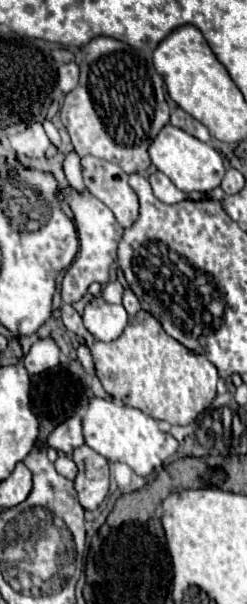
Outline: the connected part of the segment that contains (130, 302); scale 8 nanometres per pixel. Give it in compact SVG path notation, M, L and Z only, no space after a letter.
M126 288L126 292L124 292L124 300L122 300L122 306L126 308L126 312L128 312L130 316L134 316L134 314L140 310L140 302L138 302L138 298L134 296L134 292L132 292L130 288Z

